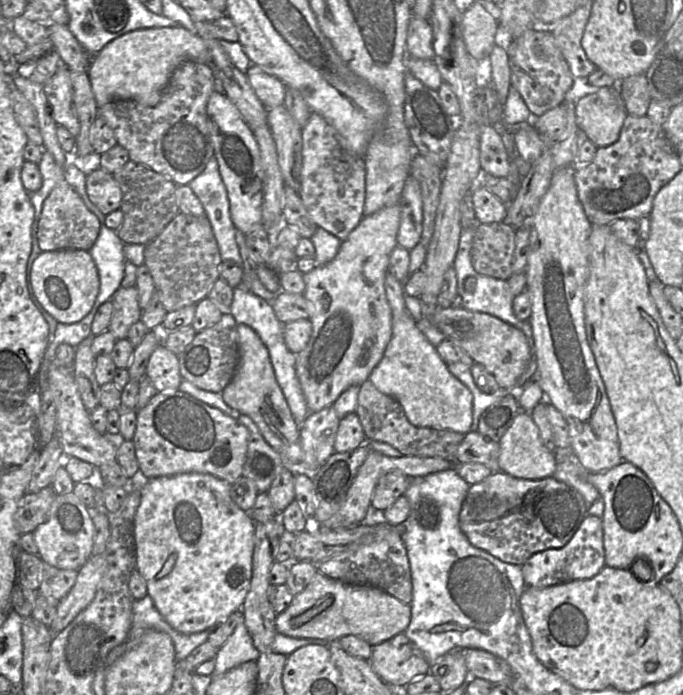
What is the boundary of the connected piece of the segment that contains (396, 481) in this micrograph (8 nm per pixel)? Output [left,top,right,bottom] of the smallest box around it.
[370,470,410,510]

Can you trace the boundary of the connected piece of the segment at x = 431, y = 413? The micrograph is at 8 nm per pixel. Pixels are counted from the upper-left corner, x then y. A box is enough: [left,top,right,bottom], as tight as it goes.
[368,272,473,435]

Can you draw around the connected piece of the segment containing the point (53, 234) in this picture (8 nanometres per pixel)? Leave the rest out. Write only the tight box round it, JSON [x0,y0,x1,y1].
[37,178,100,251]

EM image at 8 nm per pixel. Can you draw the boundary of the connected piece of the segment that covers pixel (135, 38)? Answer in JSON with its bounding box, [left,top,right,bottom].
[88,27,210,107]

